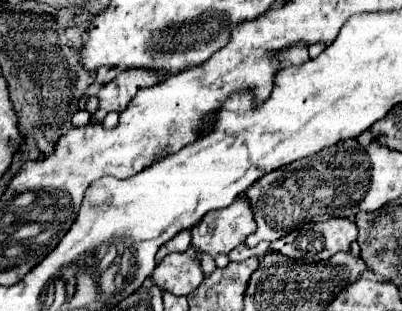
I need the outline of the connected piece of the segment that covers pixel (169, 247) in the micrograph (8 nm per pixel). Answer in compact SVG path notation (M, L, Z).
M184 231L184 233L178 233L176 237L172 237L172 241L164 243L158 253L156 253L156 261L162 261L168 253L174 253L174 251L188 251L190 247L190 231Z

